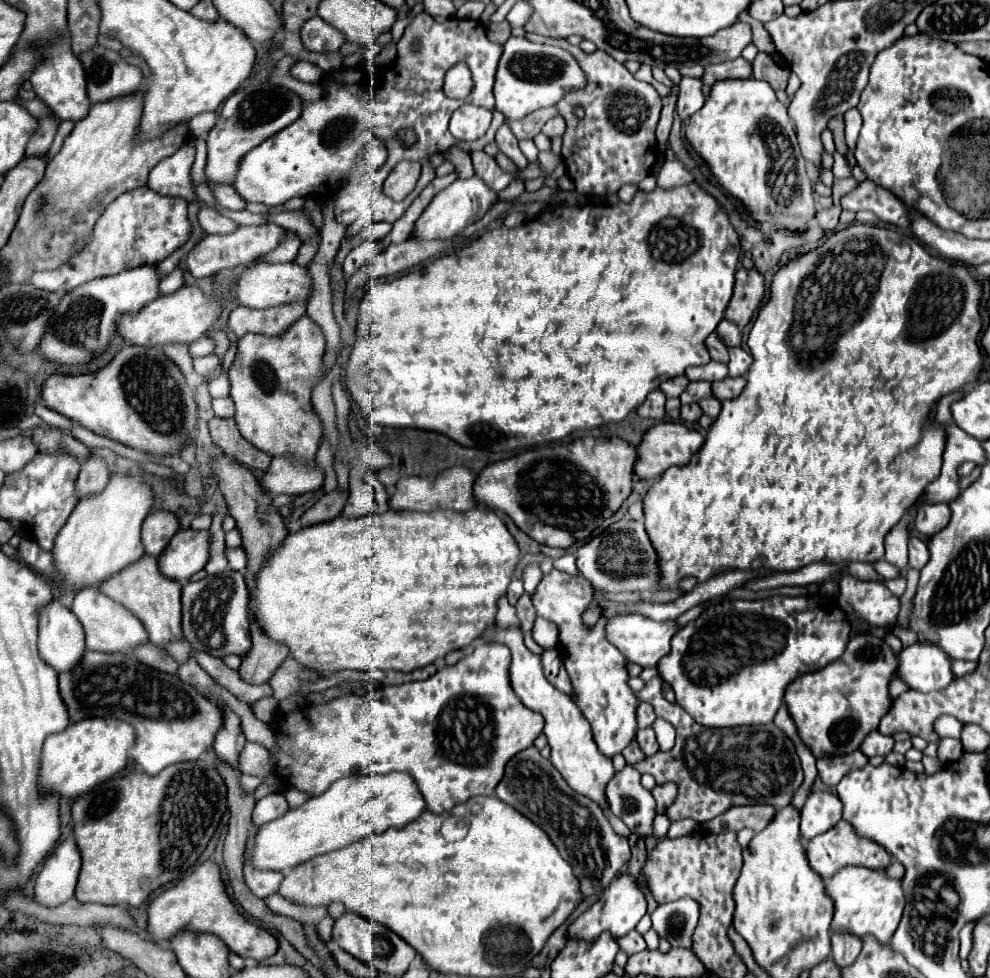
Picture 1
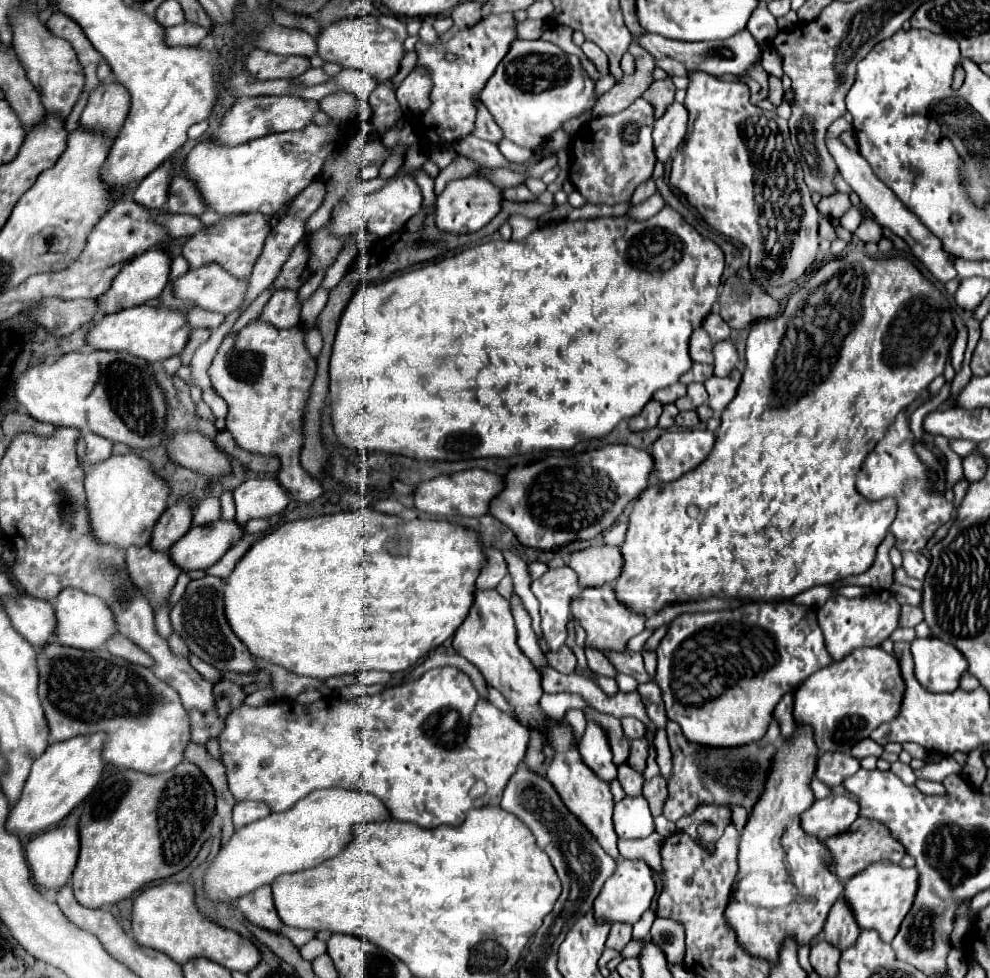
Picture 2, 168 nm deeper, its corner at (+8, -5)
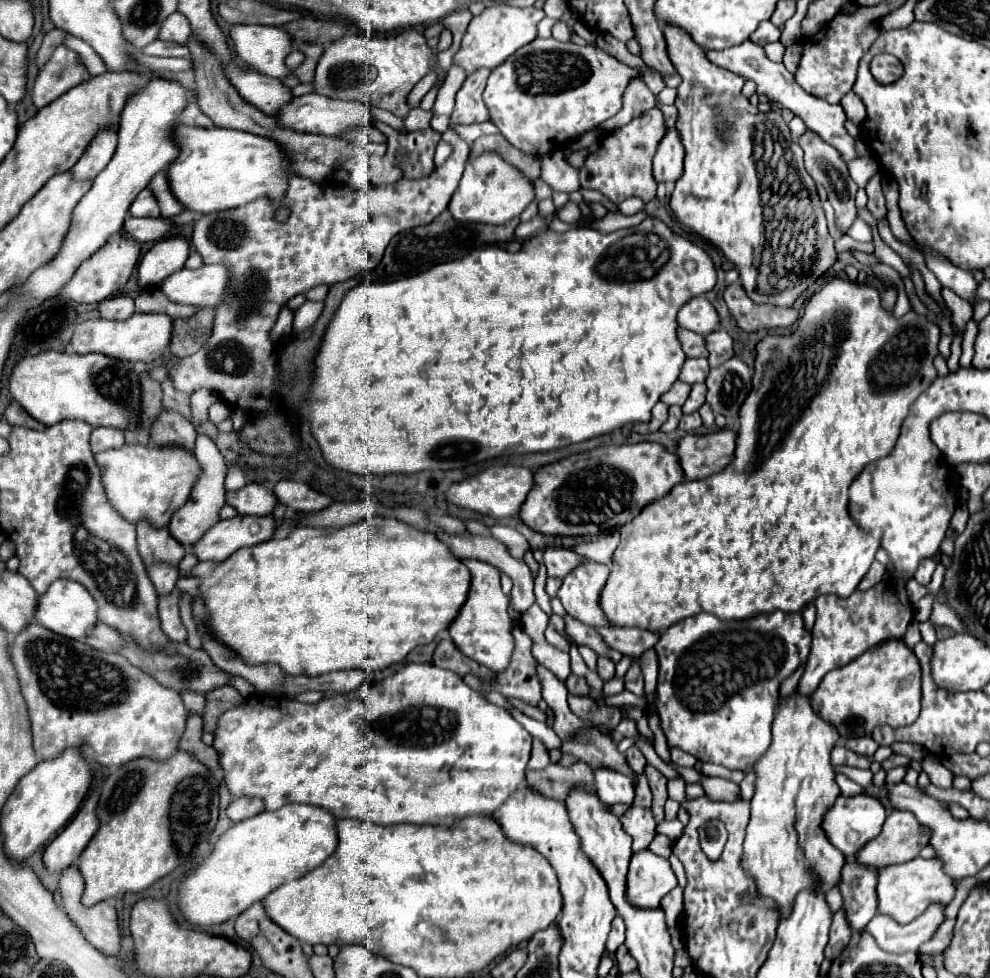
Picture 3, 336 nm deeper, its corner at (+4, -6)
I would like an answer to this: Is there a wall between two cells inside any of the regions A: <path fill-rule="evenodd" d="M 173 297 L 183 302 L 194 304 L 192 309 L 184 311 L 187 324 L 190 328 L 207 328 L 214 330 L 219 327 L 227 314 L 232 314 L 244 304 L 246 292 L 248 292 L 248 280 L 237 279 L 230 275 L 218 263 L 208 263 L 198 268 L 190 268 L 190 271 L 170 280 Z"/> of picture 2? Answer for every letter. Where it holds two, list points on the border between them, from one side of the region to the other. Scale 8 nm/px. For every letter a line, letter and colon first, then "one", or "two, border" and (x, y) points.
A: two, border (194, 306), (220, 312), (224, 316)

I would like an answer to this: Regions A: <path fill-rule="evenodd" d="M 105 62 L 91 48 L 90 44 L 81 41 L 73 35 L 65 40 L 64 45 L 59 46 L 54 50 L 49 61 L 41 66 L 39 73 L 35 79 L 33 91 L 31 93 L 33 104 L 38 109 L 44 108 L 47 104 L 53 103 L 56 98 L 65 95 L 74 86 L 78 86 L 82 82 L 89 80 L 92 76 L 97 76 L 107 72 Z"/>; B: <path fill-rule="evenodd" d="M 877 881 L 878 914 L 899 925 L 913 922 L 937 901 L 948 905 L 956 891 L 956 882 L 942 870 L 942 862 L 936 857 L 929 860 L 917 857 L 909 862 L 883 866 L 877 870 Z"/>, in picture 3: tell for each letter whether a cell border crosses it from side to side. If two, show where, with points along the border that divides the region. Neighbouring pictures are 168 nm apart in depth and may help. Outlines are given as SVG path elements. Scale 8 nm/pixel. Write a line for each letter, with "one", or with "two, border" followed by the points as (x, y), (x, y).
A: two, border (64, 45), (66, 44), (76, 53), (91, 76)
B: one

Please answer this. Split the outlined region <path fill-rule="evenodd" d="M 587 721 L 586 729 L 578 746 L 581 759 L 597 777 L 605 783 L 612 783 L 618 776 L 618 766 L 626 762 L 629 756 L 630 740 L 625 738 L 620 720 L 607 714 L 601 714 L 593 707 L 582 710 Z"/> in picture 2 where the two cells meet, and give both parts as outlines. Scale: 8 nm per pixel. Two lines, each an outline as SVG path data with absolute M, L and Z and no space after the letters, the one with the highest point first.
M593 707L582 711L587 722L596 723L606 732L614 763L619 766L626 762L629 756L630 740L625 738L620 720L607 714L601 714Z
M596 723L586 724L581 744L578 746L581 759L599 779L610 784L618 776L618 765L613 761L606 732Z

